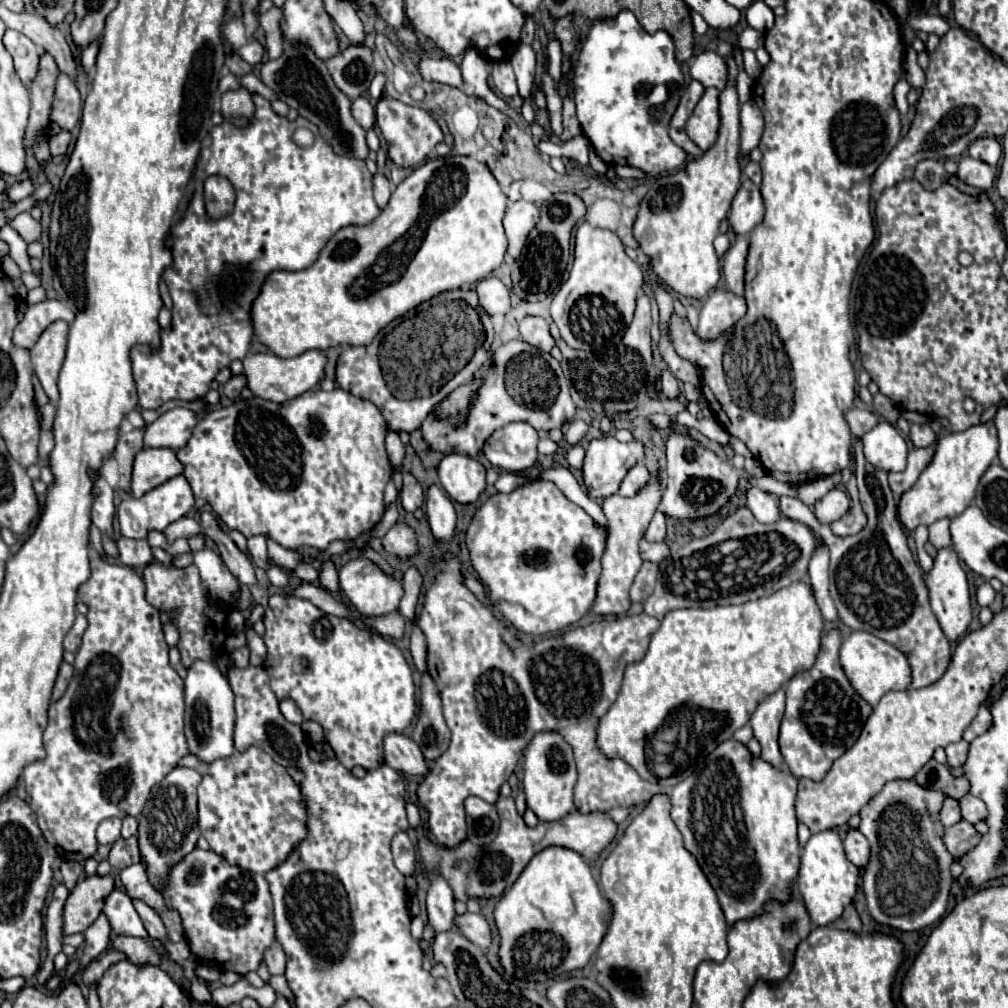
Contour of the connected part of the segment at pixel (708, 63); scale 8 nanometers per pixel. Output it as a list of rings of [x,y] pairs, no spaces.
[[[703,51],[701,55],[697,55],[693,59],[693,63],[691,63],[689,73],[703,87],[723,89],[725,87],[725,81],[727,81],[725,59],[721,55],[717,55],[715,51]]]

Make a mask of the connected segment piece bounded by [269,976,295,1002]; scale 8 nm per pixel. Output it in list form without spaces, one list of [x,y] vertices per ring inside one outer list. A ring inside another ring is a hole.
[[[271,976],[269,980],[269,984],[275,990],[277,994],[283,995],[290,1002],[294,1001],[295,996],[291,992],[285,976]]]

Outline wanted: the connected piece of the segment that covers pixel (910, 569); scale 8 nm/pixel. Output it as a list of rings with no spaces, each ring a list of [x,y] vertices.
[[[863,453],[855,455],[855,473],[861,505],[869,517],[867,527],[851,537],[835,537],[827,525],[815,521],[813,511],[795,497],[781,497],[780,511],[789,519],[807,523],[829,547],[829,591],[841,621],[851,629],[869,631],[907,653],[913,669],[913,689],[939,681],[951,663],[951,645],[943,635],[931,607],[923,569],[913,559],[907,537],[897,521],[897,503],[887,483],[887,471],[873,467]]]

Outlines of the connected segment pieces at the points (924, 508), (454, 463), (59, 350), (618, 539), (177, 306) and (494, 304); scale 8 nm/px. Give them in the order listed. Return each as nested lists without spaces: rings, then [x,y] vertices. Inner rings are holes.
[[[993,421],[975,425],[973,429],[961,433],[949,433],[937,439],[935,455],[925,467],[917,483],[905,491],[899,499],[899,521],[913,533],[919,525],[931,525],[945,517],[955,517],[963,513],[975,499],[975,491],[985,469],[997,459],[997,431]]]
[[[451,453],[443,457],[437,475],[443,489],[457,503],[475,503],[479,495],[487,489],[487,469],[481,461],[469,455]]]
[[[55,321],[53,325],[49,325],[49,329],[45,329],[45,333],[39,337],[35,347],[31,349],[33,371],[39,377],[51,403],[59,401],[57,379],[59,379],[59,371],[65,361],[67,333],[69,333],[69,323]]]
[[[651,479],[649,485],[645,489],[641,489],[641,493],[637,493],[637,497],[621,497],[621,495],[611,495],[603,499],[603,513],[609,519],[609,537],[607,537],[607,545],[605,545],[605,553],[601,557],[601,577],[599,577],[599,585],[597,585],[597,597],[595,603],[591,607],[591,613],[595,615],[625,615],[631,607],[631,599],[629,599],[629,589],[631,583],[641,567],[641,555],[639,555],[639,539],[645,535],[647,525],[657,509],[661,501],[661,487],[657,483],[657,479]]]
[[[253,95],[253,101],[255,117],[245,129],[239,129],[229,121],[223,121],[211,129],[211,145],[201,151],[195,171],[193,199],[185,211],[185,217],[171,229],[169,249],[173,251],[173,263],[165,269],[163,279],[173,299],[173,329],[161,331],[161,349],[157,353],[145,345],[131,349],[133,375],[139,405],[143,409],[155,411],[171,399],[191,401],[203,397],[223,367],[227,367],[233,359],[243,359],[247,355],[253,337],[249,309],[251,301],[259,295],[267,273],[277,269],[299,271],[311,267],[321,249],[339,229],[349,225],[369,225],[381,213],[373,199],[373,175],[367,171],[365,161],[335,155],[329,145],[321,141],[317,127],[309,125],[309,121],[303,117],[287,121],[285,117],[275,115],[269,101],[261,95]],[[295,127],[307,127],[313,131],[315,143],[311,147],[299,147],[293,141]],[[211,175],[227,177],[237,191],[233,213],[217,221],[207,221],[203,205],[203,181]]]
[[[485,277],[475,285],[479,301],[489,315],[503,315],[511,307],[509,289],[497,277]]]

